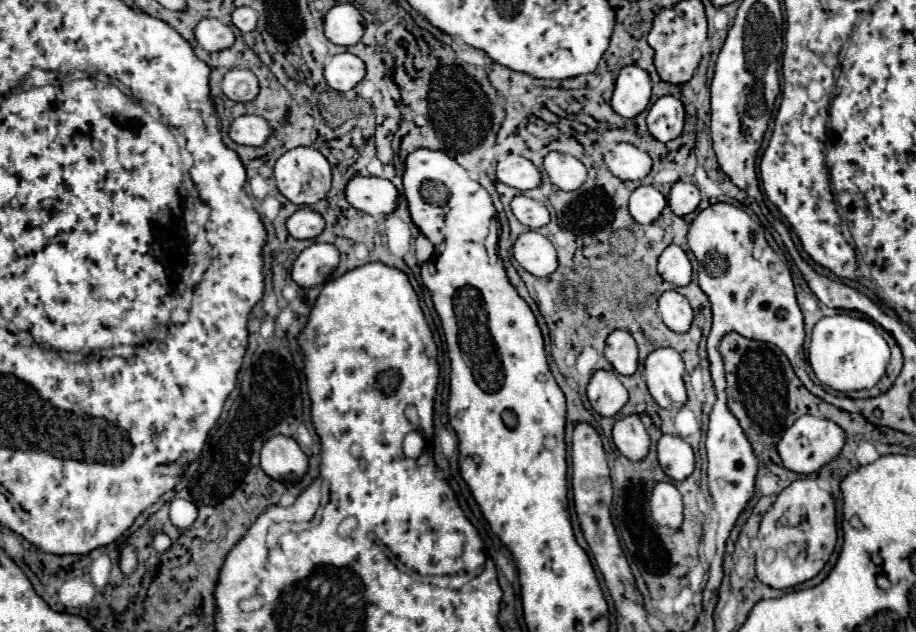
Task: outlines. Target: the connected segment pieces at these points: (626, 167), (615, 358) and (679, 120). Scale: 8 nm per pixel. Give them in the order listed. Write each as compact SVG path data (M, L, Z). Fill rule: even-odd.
M626 142L614 144L604 154L604 160L620 180L642 180L652 170L652 158L644 150Z
M614 330L608 336L604 354L618 374L630 376L638 370L638 346L626 330Z
M662 96L658 98L646 116L646 124L650 134L660 142L670 142L682 134L684 128L684 106L674 96Z

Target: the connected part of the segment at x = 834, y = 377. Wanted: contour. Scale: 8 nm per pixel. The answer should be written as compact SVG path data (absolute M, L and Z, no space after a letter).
M836 314L824 316L814 326L808 360L816 378L830 388L840 392L864 390L876 386L876 382L884 376L890 360L890 348L872 322L848 314Z

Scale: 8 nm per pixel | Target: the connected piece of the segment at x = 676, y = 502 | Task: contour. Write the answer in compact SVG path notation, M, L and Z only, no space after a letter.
M670 482L656 484L652 498L650 498L652 518L660 526L668 526L672 530L678 530L682 526L682 496Z

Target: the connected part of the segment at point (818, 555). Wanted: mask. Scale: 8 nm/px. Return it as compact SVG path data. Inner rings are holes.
M812 478L794 480L788 488L784 488L778 494L772 510L764 514L760 522L758 540L760 540L760 550L756 552L756 572L764 584L782 590L782 588L790 588L790 586L796 586L800 582L814 578L832 556L836 540L838 540L836 506L830 492L822 490ZM790 544L796 544L800 548L796 558L788 558L786 554ZM768 548L776 550L776 558L772 564L766 564L762 560L762 554Z

